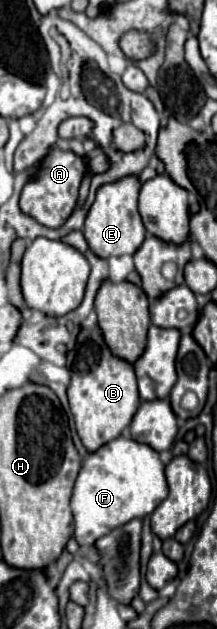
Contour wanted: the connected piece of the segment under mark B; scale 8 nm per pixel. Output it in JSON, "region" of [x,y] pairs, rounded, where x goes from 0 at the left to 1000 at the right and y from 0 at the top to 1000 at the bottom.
{"region":[[[387,520],[369,526],[350,555],[313,561],[313,583],[332,587],[313,641],[350,669],[350,685],[406,720],[433,720],[488,707],[488,701],[553,695],[562,685],[608,672],[608,663],[645,644],[627,595],[599,577],[507,561],[452,520]]]}

